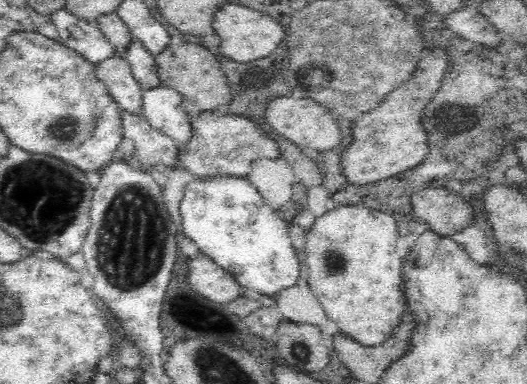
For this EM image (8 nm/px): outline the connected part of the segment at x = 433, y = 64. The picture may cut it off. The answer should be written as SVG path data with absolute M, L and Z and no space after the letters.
M432 48L415 65L415 71L399 87L385 95L379 107L365 111L353 119L353 140L339 155L341 174L349 184L357 186L375 183L393 177L421 163L429 153L427 134L422 127L421 115L425 105L433 99L447 71L447 52L443 48Z

